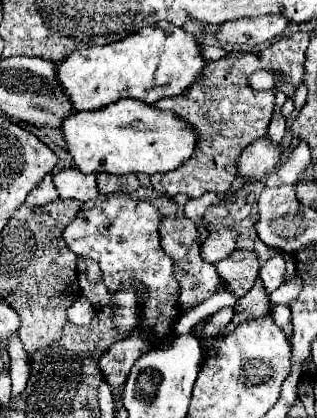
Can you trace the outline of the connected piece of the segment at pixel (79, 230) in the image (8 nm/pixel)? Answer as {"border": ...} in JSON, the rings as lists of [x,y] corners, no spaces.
{"border":[[[109,196],[103,202],[97,202],[93,208],[83,210],[77,214],[77,218],[63,230],[63,238],[67,242],[67,246],[79,254],[81,258],[89,256],[91,260],[99,265],[102,271],[102,279],[105,280],[109,290],[115,290],[119,284],[127,282],[133,284],[133,280],[141,280],[147,290],[149,290],[149,300],[145,302],[145,308],[141,310],[143,314],[143,330],[147,332],[149,340],[153,342],[153,346],[159,346],[161,342],[169,342],[175,332],[173,332],[173,324],[175,324],[175,310],[179,310],[177,306],[177,294],[179,294],[179,284],[173,276],[173,260],[163,252],[161,248],[161,238],[159,238],[159,224],[161,224],[161,212],[157,206],[153,206],[147,200],[129,200],[125,196]]]}

